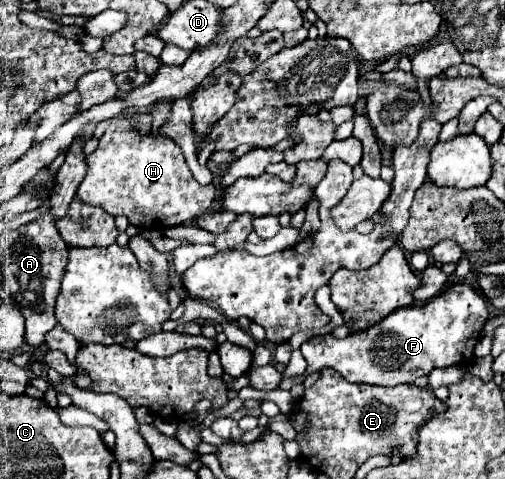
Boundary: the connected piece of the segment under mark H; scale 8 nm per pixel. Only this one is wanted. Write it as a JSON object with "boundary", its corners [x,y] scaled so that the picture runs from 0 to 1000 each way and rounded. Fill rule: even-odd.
{"boundary":[[[242,253],[242,257],[214,261],[210,278],[198,290],[194,311],[182,324],[174,324],[174,361],[170,361],[166,378],[158,382],[158,390],[154,390],[154,411],[166,424],[202,432],[206,441],[214,441],[226,453],[230,449],[250,449],[253,461],[269,474],[325,482],[329,474],[364,470],[364,466],[404,449],[404,441],[416,436],[416,428],[428,411],[428,390],[424,390],[424,382],[396,386],[380,370],[356,307],[341,290],[321,286],[321,282],[309,282],[309,286],[277,282],[269,273],[269,257]]]}

